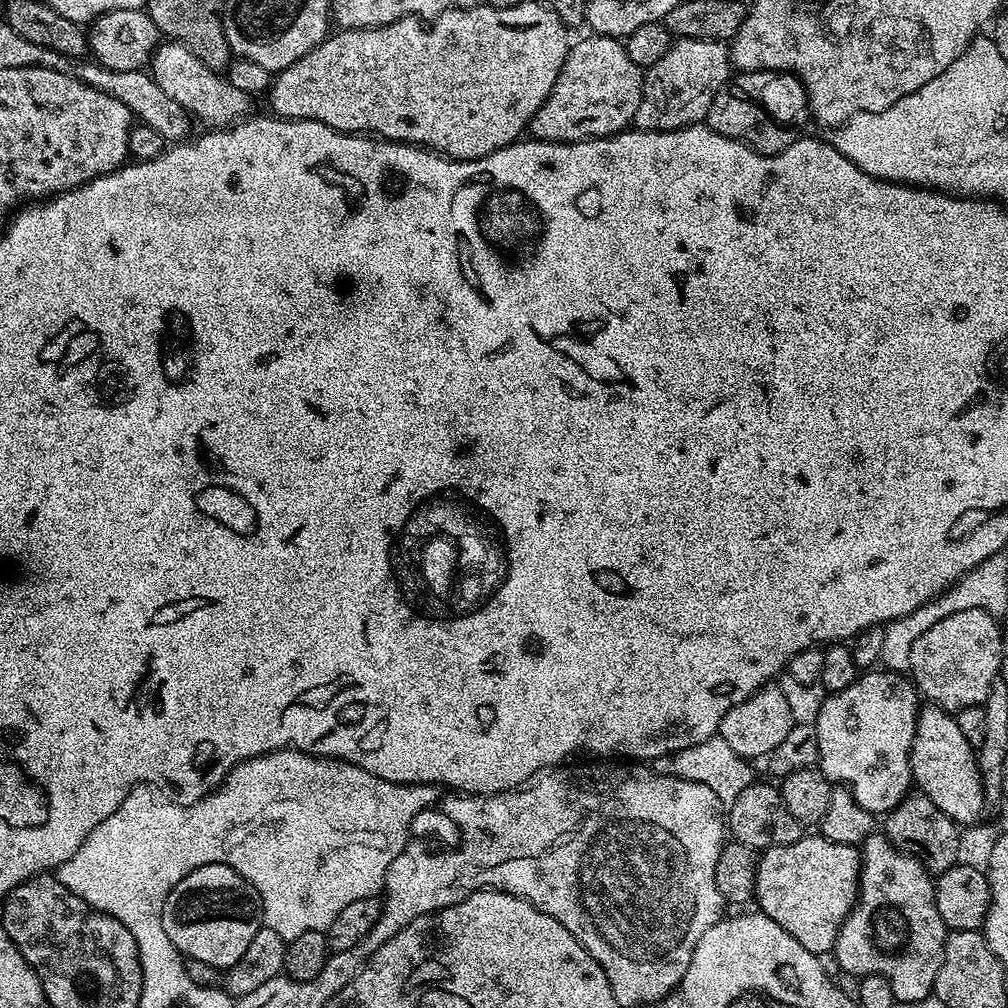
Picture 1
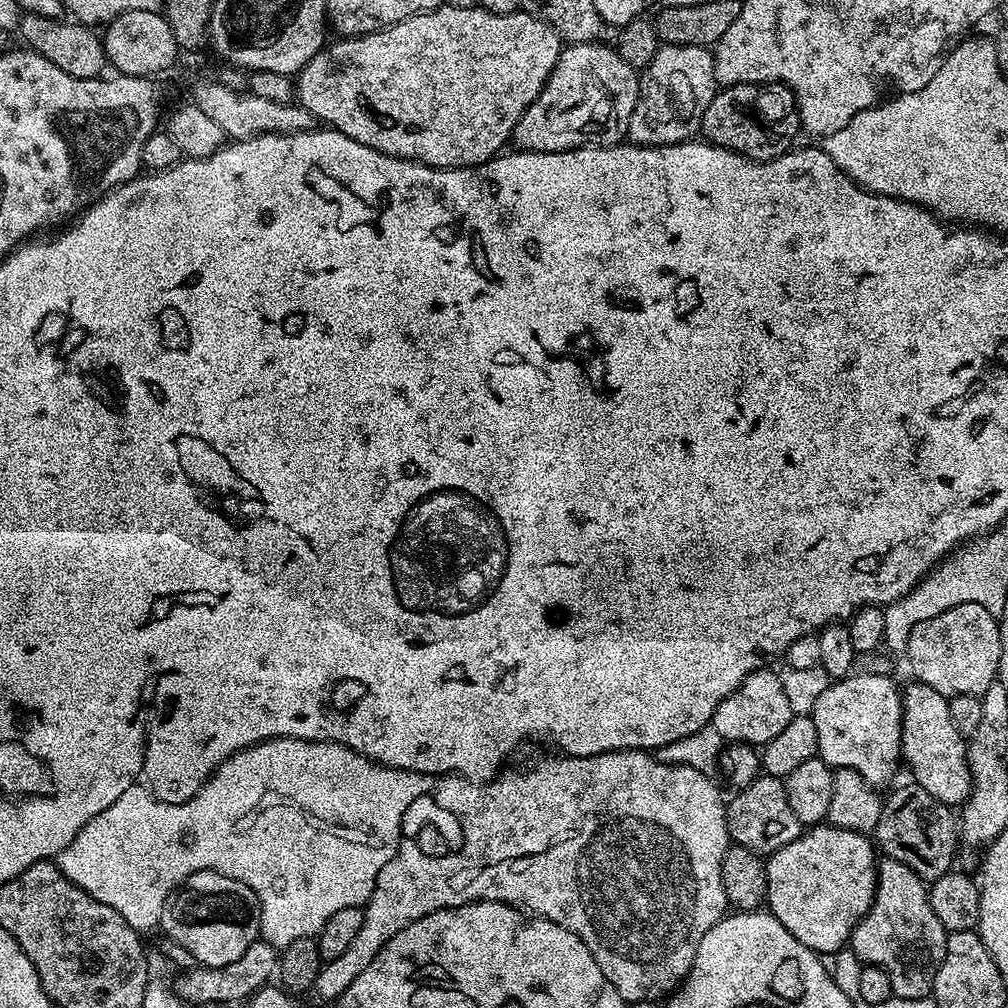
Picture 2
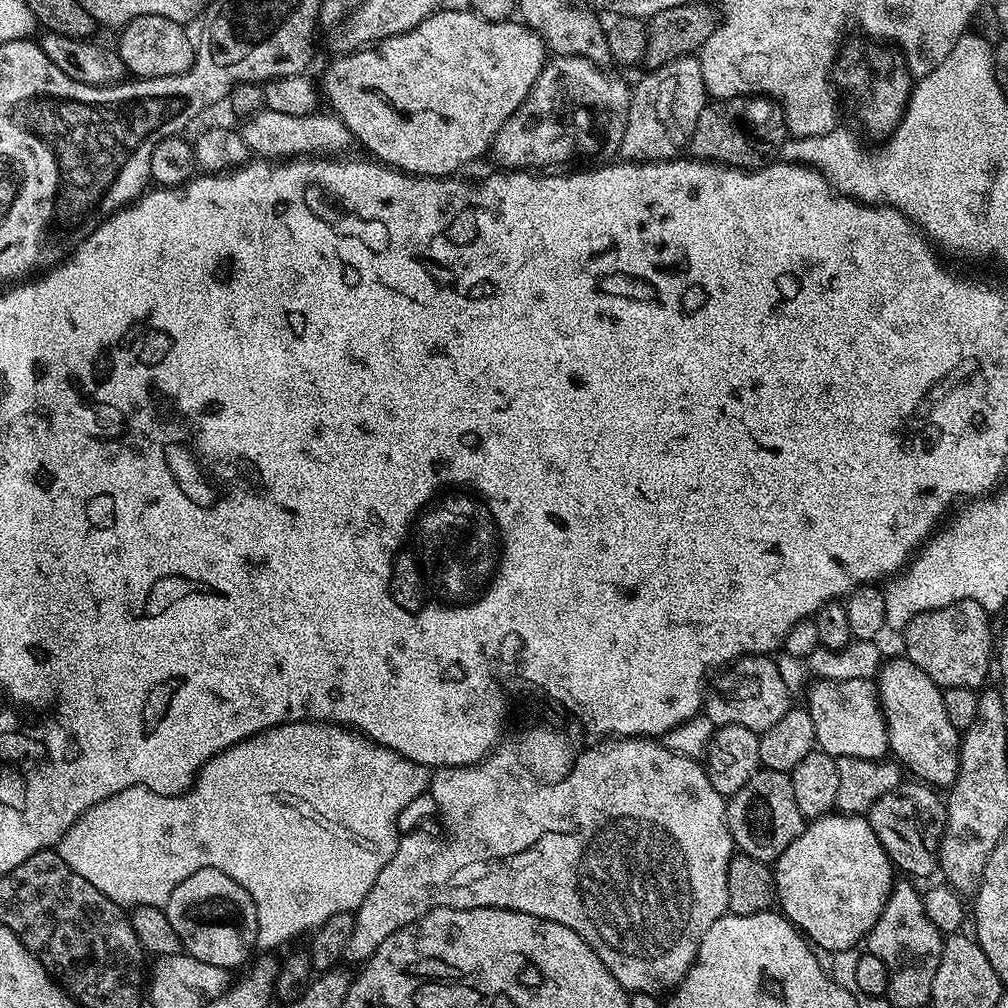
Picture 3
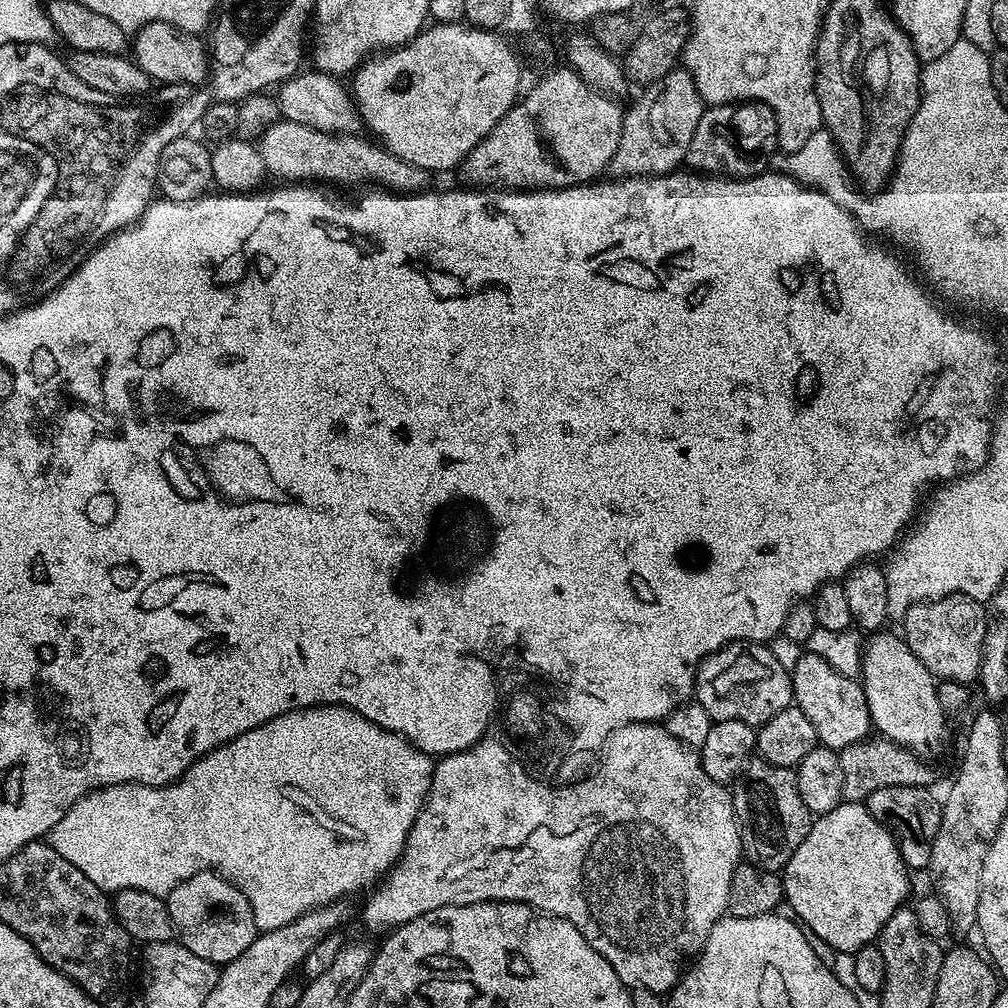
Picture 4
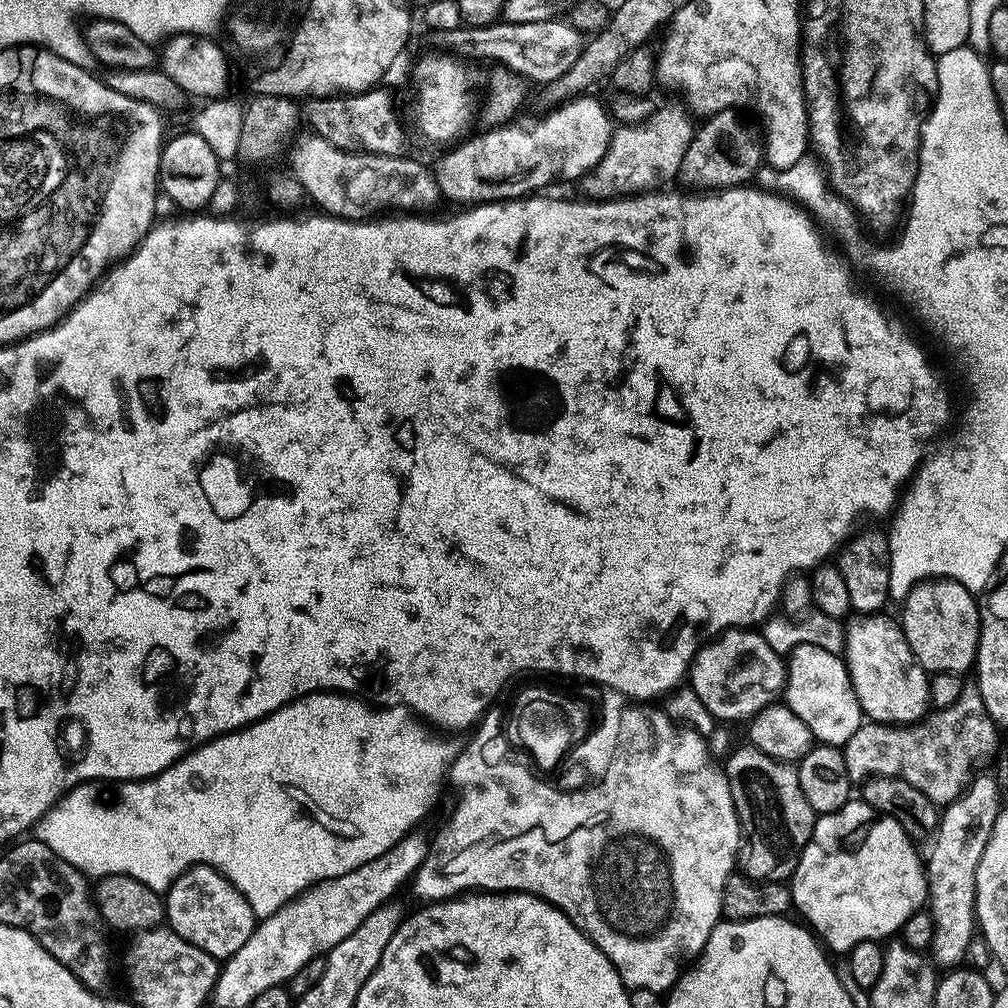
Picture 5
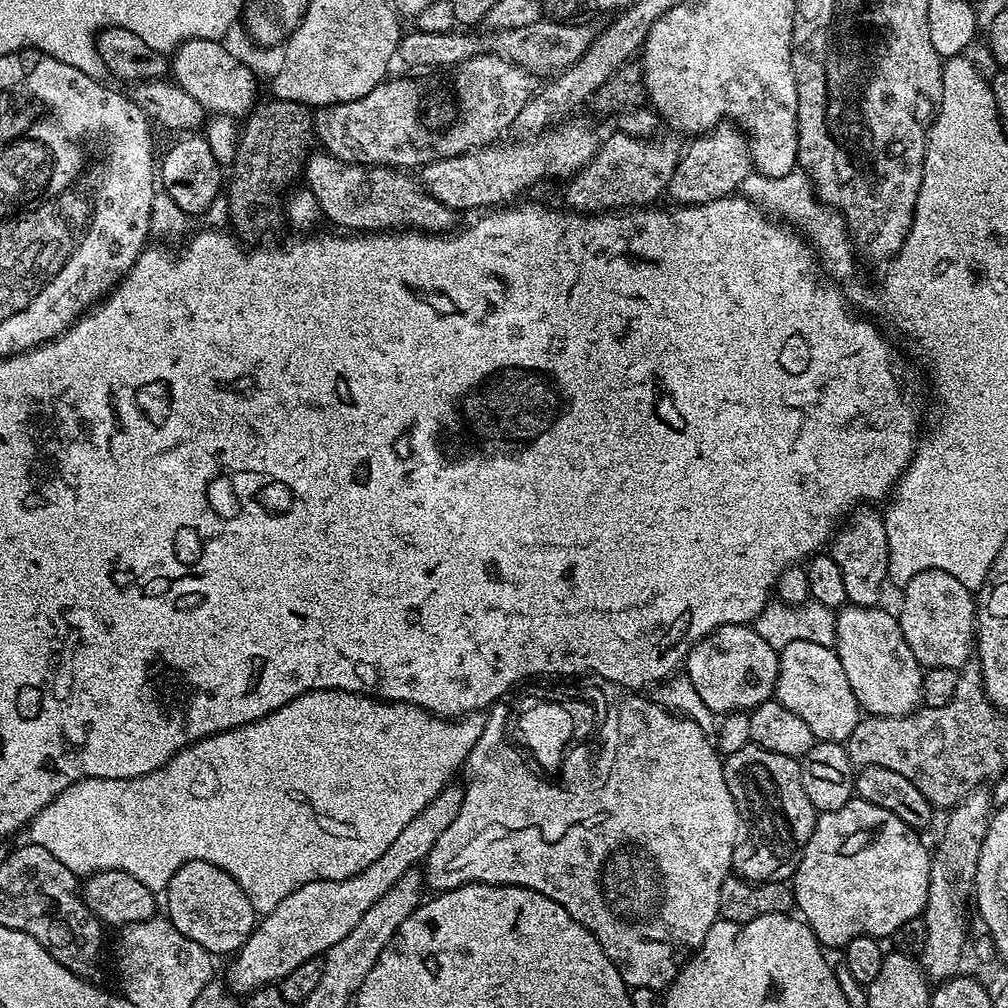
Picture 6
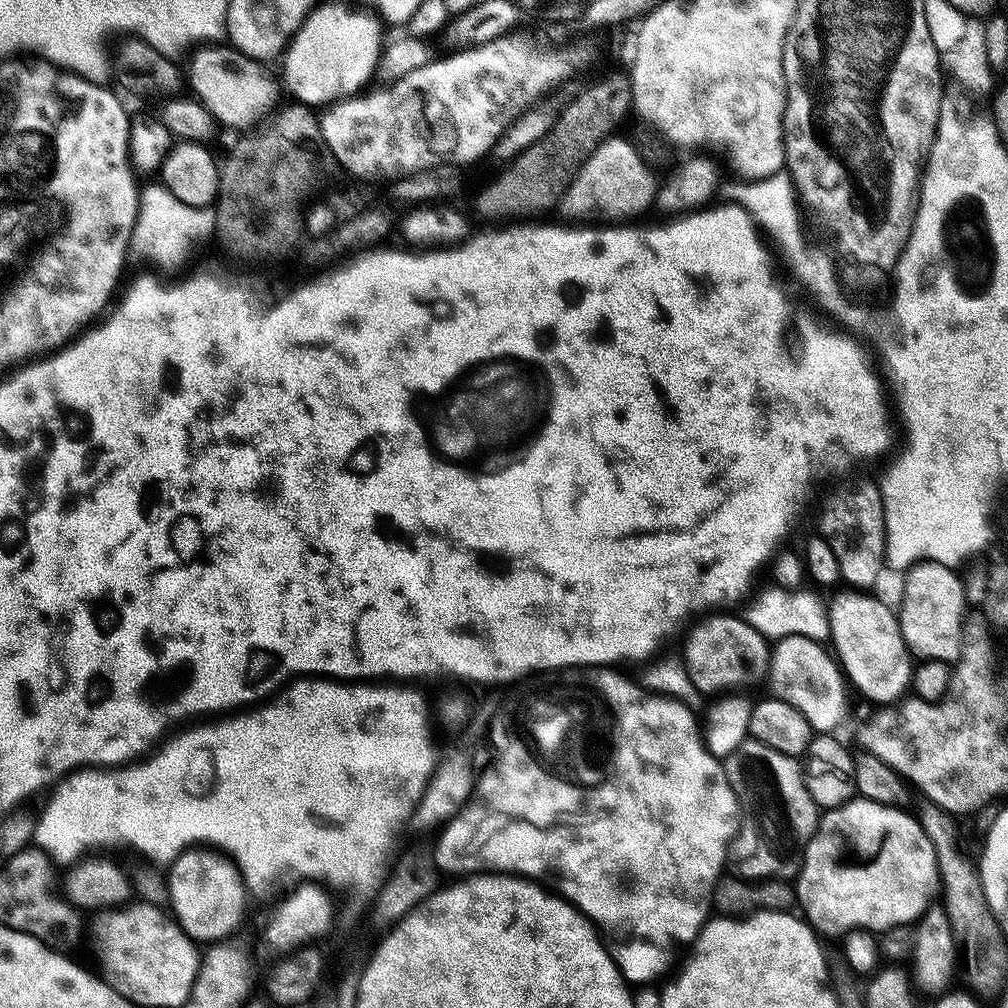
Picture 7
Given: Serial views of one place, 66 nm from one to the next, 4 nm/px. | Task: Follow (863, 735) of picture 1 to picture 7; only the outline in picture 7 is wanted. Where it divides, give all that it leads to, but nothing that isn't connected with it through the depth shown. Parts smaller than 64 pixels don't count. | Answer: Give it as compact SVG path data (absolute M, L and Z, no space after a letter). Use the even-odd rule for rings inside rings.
M808 637L777 639L770 652L770 667L766 677L767 691L780 692L777 700L790 702L790 706L794 706L804 715L806 722L810 722L816 734L835 733L835 728L843 722L848 712L846 678L833 653L824 647L821 641Z

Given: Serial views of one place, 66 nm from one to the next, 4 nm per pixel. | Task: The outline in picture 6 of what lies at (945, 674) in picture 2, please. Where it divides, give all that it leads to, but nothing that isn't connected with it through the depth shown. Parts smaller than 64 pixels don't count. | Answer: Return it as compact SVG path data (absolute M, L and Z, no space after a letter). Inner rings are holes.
M931 568L925 572L919 572L914 574L914 578L910 578L910 582L903 585L902 592L904 597L900 600L900 612L898 611L898 619L900 621L900 629L902 634L906 638L906 642L910 646L910 650L914 654L914 658L922 665L925 669L930 668L955 668L957 670L963 669L965 665L969 663L968 655L970 657L974 652L974 625L977 623L977 601L972 601L973 593L966 587L962 586L962 582L958 582L958 578L954 578L954 574L946 574L942 570L937 568Z

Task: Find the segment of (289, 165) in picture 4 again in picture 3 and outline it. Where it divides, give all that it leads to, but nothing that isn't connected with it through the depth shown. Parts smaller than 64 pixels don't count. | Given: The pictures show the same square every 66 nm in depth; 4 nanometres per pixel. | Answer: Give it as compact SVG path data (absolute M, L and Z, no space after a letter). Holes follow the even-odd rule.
M264 108L243 121L239 134L249 153L262 158L299 158L313 154L340 154L343 148L353 147L350 130L328 110L310 114L278 114L278 110Z

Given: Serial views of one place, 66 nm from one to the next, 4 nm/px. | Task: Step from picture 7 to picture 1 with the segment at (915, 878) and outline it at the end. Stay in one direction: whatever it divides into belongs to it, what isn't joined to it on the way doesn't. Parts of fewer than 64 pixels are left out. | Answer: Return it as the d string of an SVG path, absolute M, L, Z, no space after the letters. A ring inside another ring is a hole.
M819 834L801 835L798 842L786 846L765 848L759 853L756 861L756 894L757 904L763 915L770 917L790 938L794 938L806 950L817 954L831 953L836 947L836 939L844 920L852 913L856 896L860 892L860 848L854 844L830 842Z

